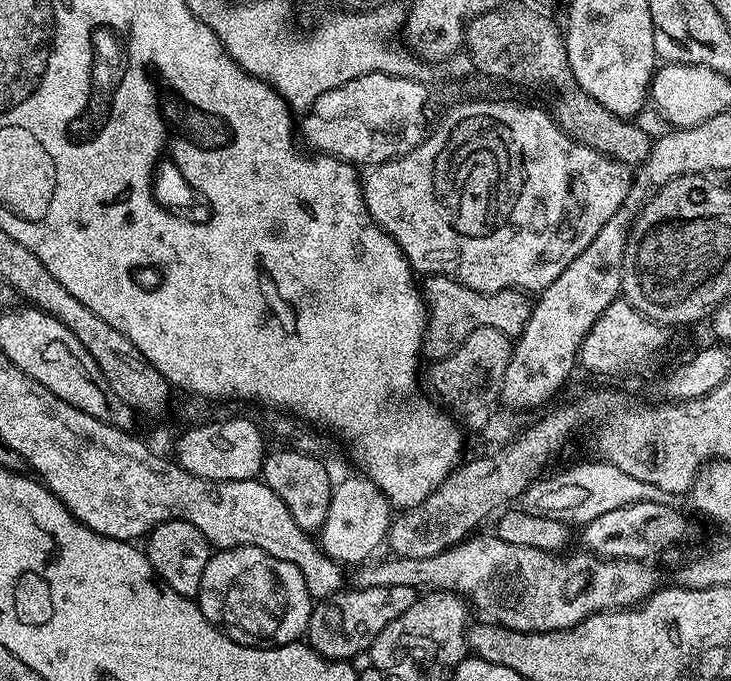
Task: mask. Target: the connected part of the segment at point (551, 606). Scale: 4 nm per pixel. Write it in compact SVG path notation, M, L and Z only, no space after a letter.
M473 534L453 548L442 550L425 560L389 555L388 560L373 559L361 563L355 569L355 587L410 586L420 590L423 584L429 584L432 590L455 592L475 611L477 608L484 615L481 617L519 632L557 632L572 628L595 612L614 612L642 604L658 587L655 570L651 568L651 563L643 560L606 560L603 556L594 556L583 550L577 550L573 556L564 556L530 546L516 546L514 542L502 542L502 538L495 534L480 535Z

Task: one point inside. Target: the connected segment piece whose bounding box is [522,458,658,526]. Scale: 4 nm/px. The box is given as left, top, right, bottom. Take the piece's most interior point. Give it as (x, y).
(586, 490)

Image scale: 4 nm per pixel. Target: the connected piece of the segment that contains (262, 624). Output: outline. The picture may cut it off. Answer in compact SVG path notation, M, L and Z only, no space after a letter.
M254 546L225 548L212 554L202 570L198 603L202 614L211 624L239 644L253 646L271 646L274 644L295 644L307 633L312 613L312 595L306 590L304 576L290 562L282 562Z

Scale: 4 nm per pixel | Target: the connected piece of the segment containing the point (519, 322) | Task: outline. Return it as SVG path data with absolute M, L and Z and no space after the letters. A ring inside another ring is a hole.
M425 275L422 295L426 309L426 323L422 333L422 352L429 361L445 360L474 330L493 328L502 330L509 338L519 338L532 313L533 297L518 288L501 292L479 292L470 286L451 280L448 276Z

